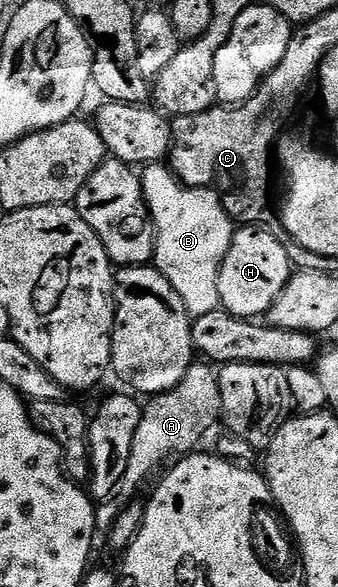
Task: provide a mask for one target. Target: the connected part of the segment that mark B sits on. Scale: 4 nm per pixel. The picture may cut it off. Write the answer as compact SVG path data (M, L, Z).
M163 164L142 167L141 177L143 196L155 223L155 269L177 288L177 296L185 300L192 319L220 309L218 273L237 231L236 223L223 207L222 197L214 190L184 186Z

